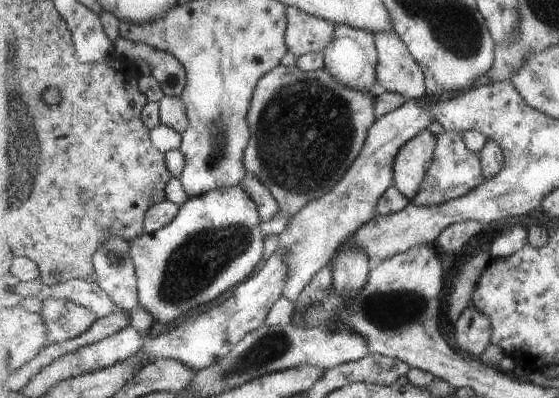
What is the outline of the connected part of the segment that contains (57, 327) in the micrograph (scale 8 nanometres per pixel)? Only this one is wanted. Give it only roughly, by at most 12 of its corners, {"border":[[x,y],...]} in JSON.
{"border":[[48,298],[46,346],[84,334],[98,320],[74,302]]}

